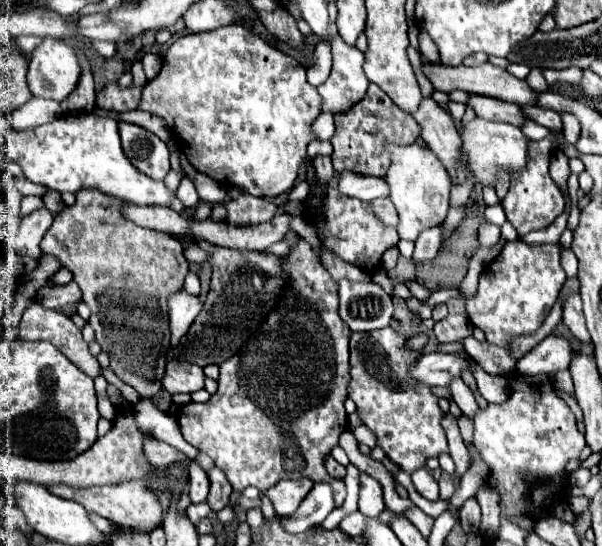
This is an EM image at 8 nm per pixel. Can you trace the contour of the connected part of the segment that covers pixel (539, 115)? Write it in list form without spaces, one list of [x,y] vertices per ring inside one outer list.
[[[534,105],[522,106],[524,114],[535,122],[549,128],[550,130],[562,135],[562,120],[561,115],[553,110],[540,108]]]

